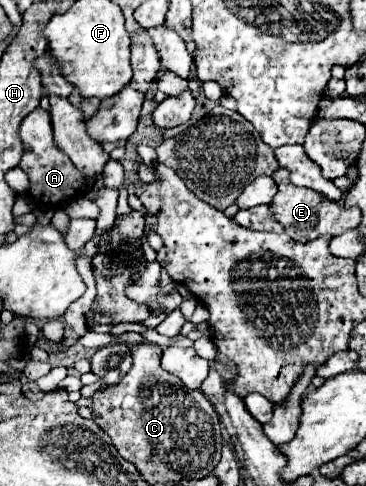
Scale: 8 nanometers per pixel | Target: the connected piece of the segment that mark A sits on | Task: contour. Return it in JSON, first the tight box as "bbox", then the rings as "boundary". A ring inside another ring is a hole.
{"bbox":[20,108,86,206],"boundary":[[[36,108],[34,112],[30,112],[22,124],[22,144],[24,144],[24,154],[22,154],[22,162],[20,168],[28,174],[30,178],[30,198],[38,204],[38,206],[60,206],[62,202],[66,202],[68,198],[74,196],[82,196],[84,188],[86,188],[86,178],[82,178],[82,172],[70,162],[70,158],[58,150],[58,146],[52,142],[52,124],[50,124],[50,116],[46,110]]]}

